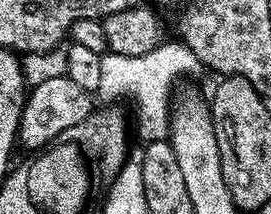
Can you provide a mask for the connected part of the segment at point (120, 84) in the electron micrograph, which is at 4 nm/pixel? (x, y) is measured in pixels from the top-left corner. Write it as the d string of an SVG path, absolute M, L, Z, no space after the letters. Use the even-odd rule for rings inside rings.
M166 40L147 54L140 57L125 57L125 53L107 51L100 54L101 85L97 92L98 98L123 99L133 97L137 107L137 133L148 143L153 140L164 139L170 132L169 97L173 85L185 74L193 75L202 70L203 64L186 43L182 41Z

